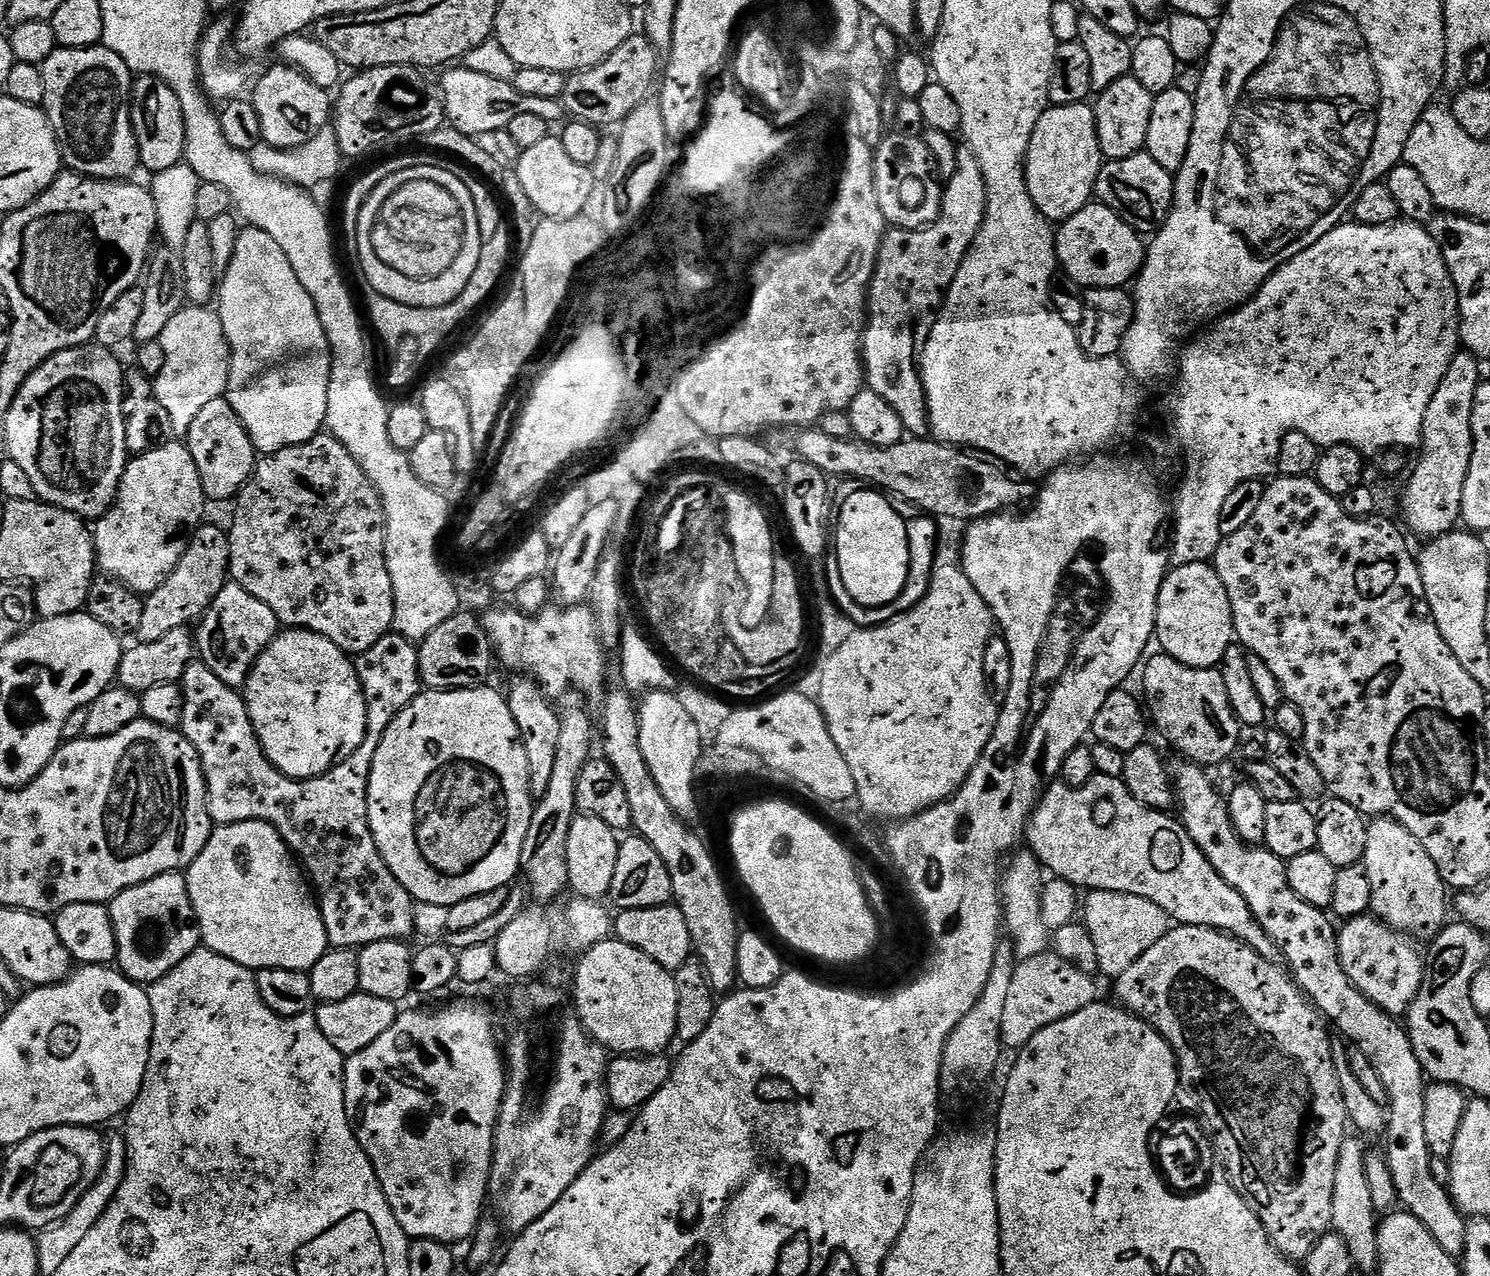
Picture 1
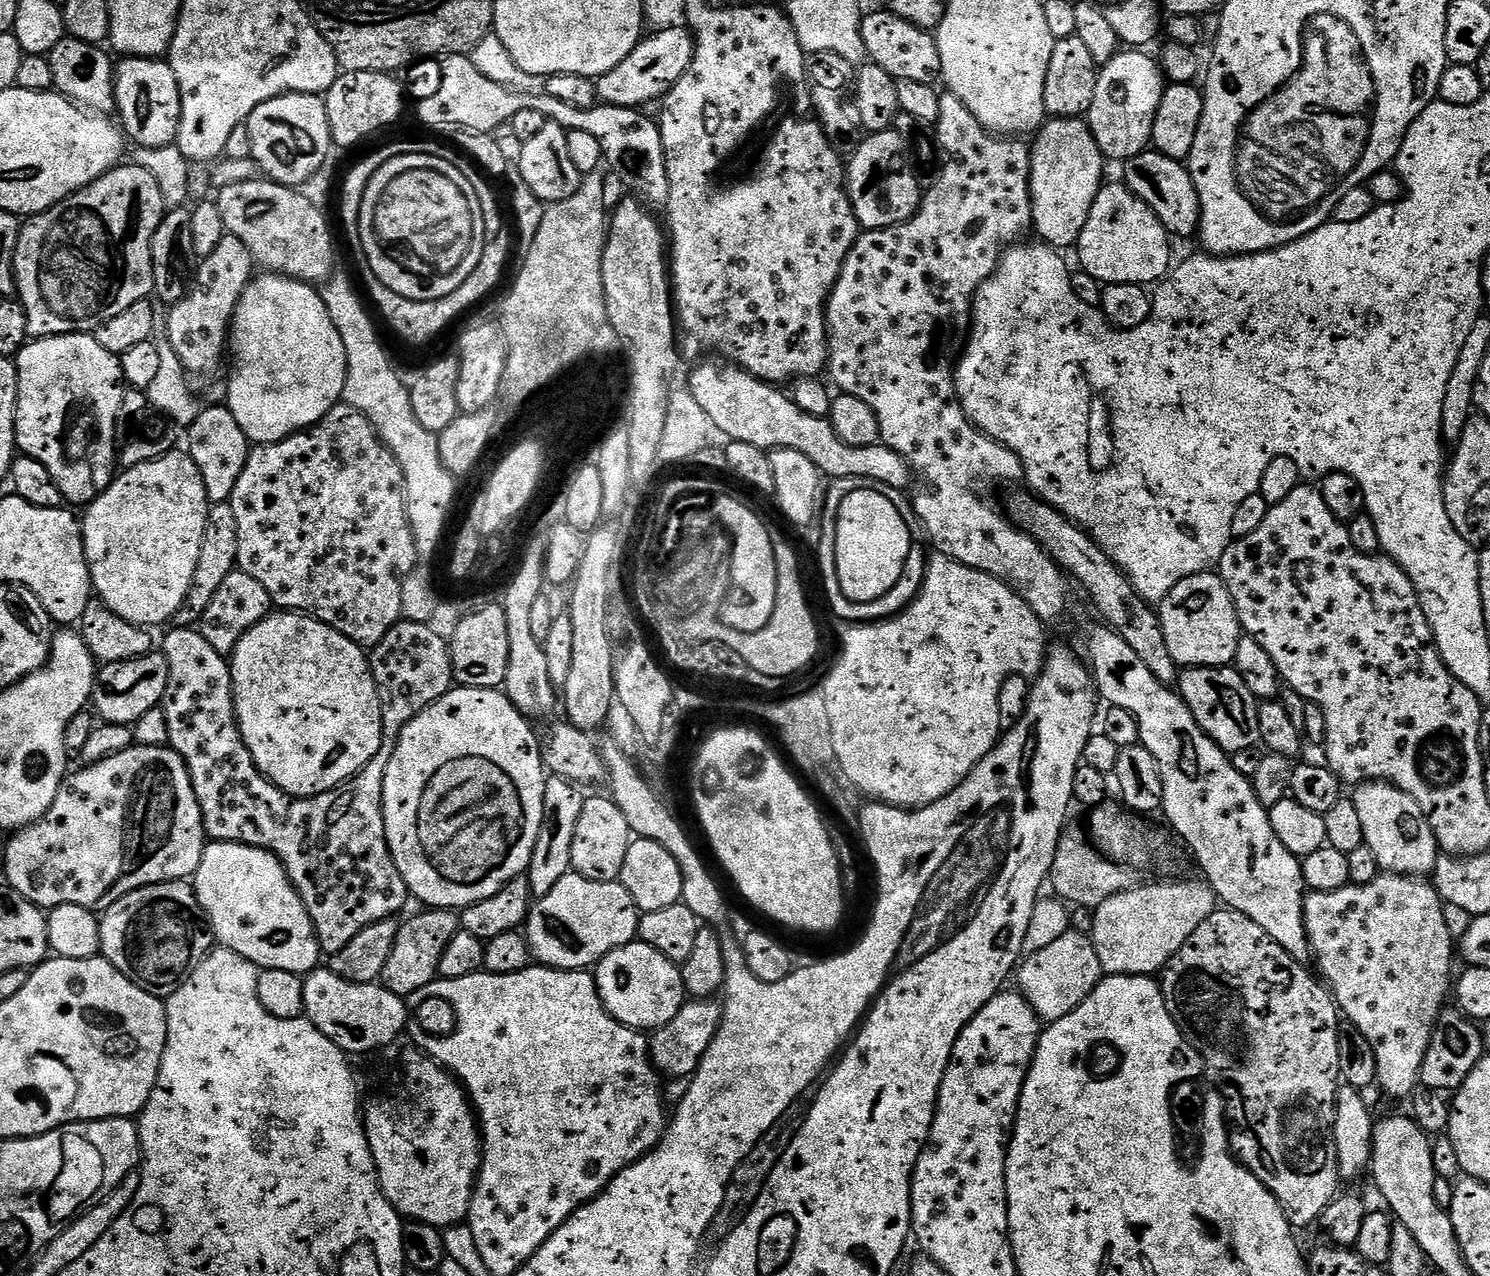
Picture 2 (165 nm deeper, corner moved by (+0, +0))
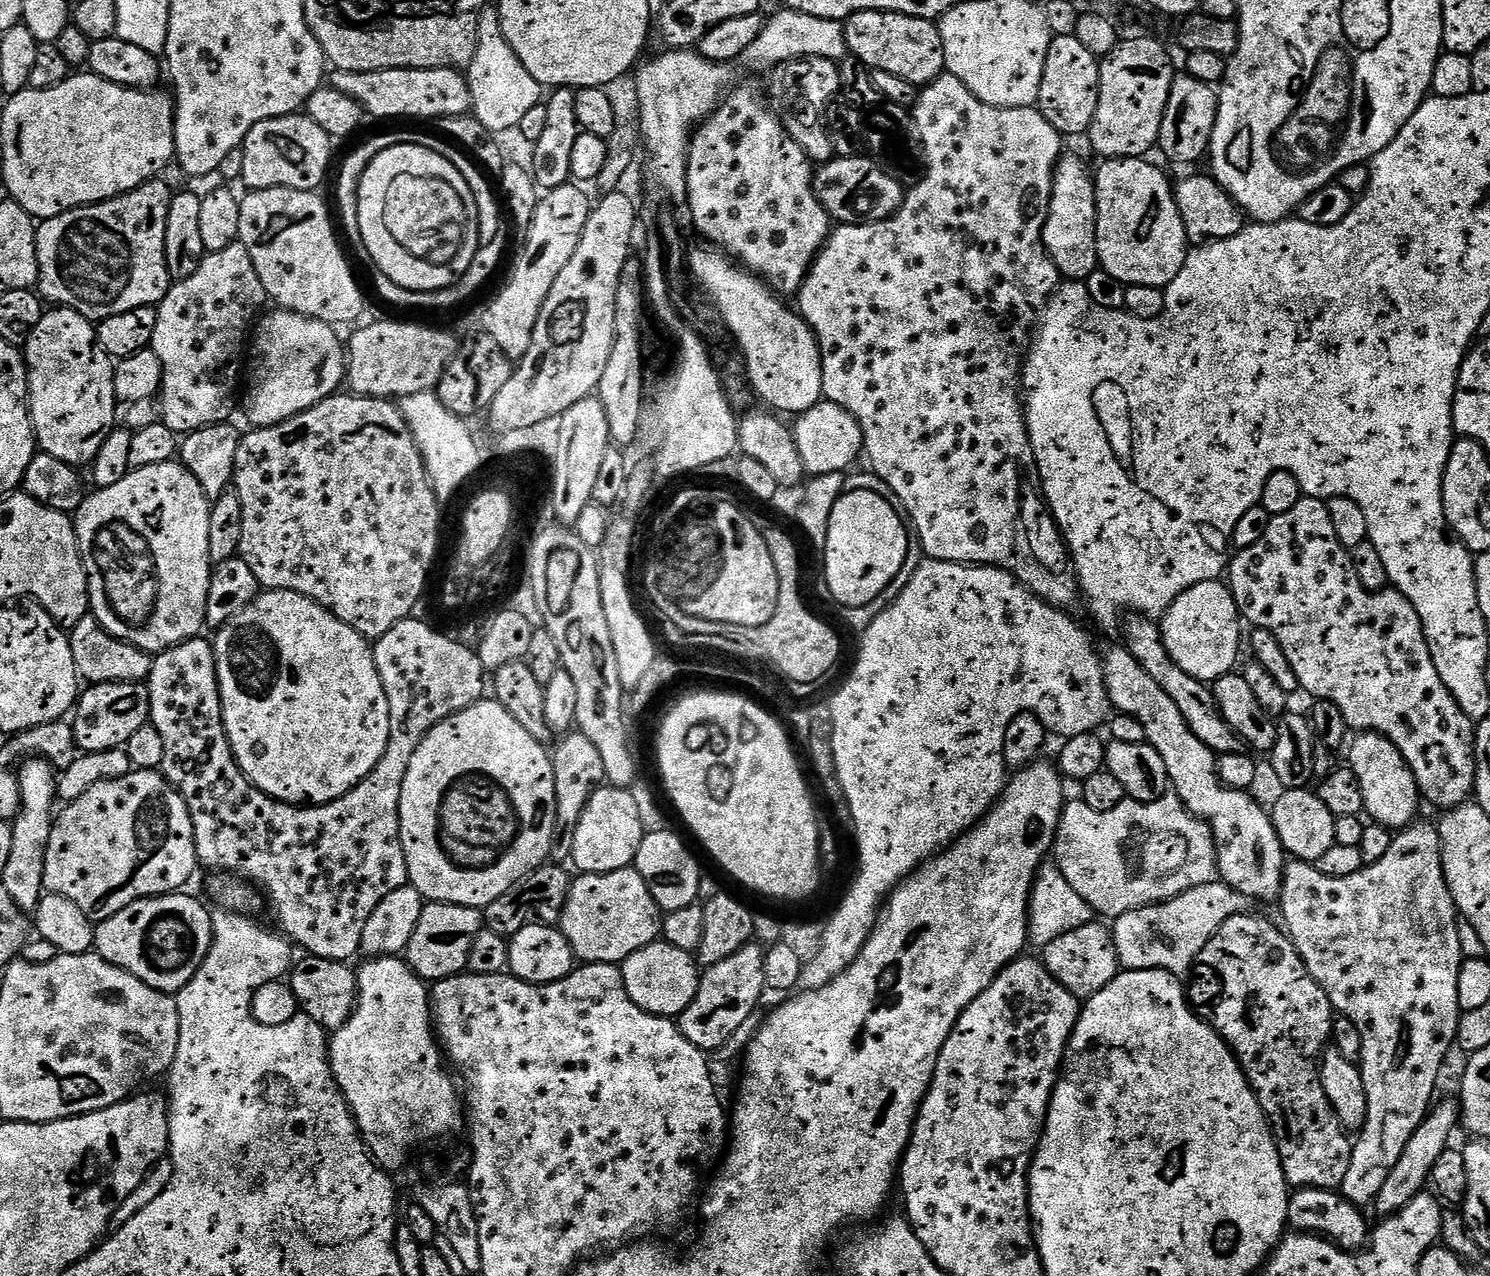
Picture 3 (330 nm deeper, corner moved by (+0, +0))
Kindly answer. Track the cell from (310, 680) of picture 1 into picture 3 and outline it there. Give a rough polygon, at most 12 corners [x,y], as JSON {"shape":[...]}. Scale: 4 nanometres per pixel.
{"shape":[[297,592],[218,629],[244,777],[329,804],[378,766],[373,645]]}

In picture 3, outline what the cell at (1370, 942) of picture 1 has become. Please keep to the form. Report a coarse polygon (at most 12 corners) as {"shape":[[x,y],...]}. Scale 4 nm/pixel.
{"shape":[[1440,829],[1284,869],[1314,982],[1362,1034],[1338,1189],[1378,1198],[1456,1044],[1461,925]]}

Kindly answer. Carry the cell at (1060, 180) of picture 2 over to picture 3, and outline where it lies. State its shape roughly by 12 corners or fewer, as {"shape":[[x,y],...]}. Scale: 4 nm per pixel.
{"shape":[[1076,156],[1052,179],[1044,248],[1061,277],[1097,271],[1096,186]]}

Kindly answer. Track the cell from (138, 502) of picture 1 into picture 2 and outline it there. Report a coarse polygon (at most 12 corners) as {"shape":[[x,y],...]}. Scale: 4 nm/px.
{"shape":[[187,451],[82,516],[100,603],[152,630],[194,582],[209,507]]}

